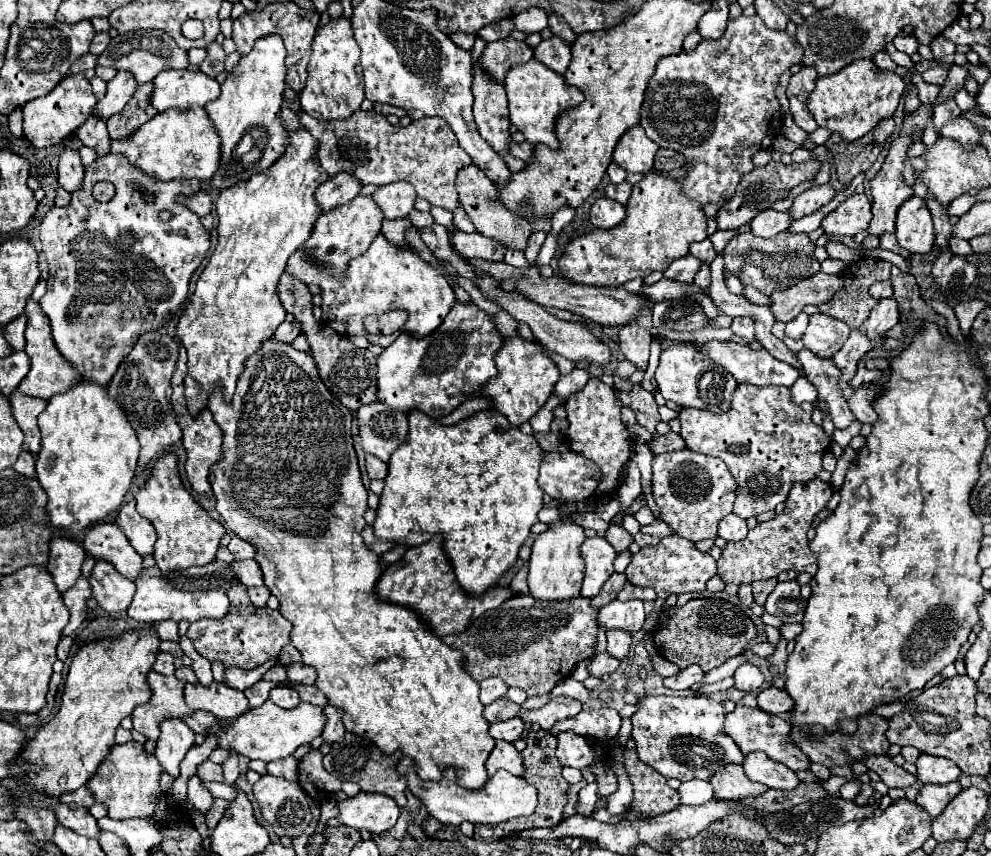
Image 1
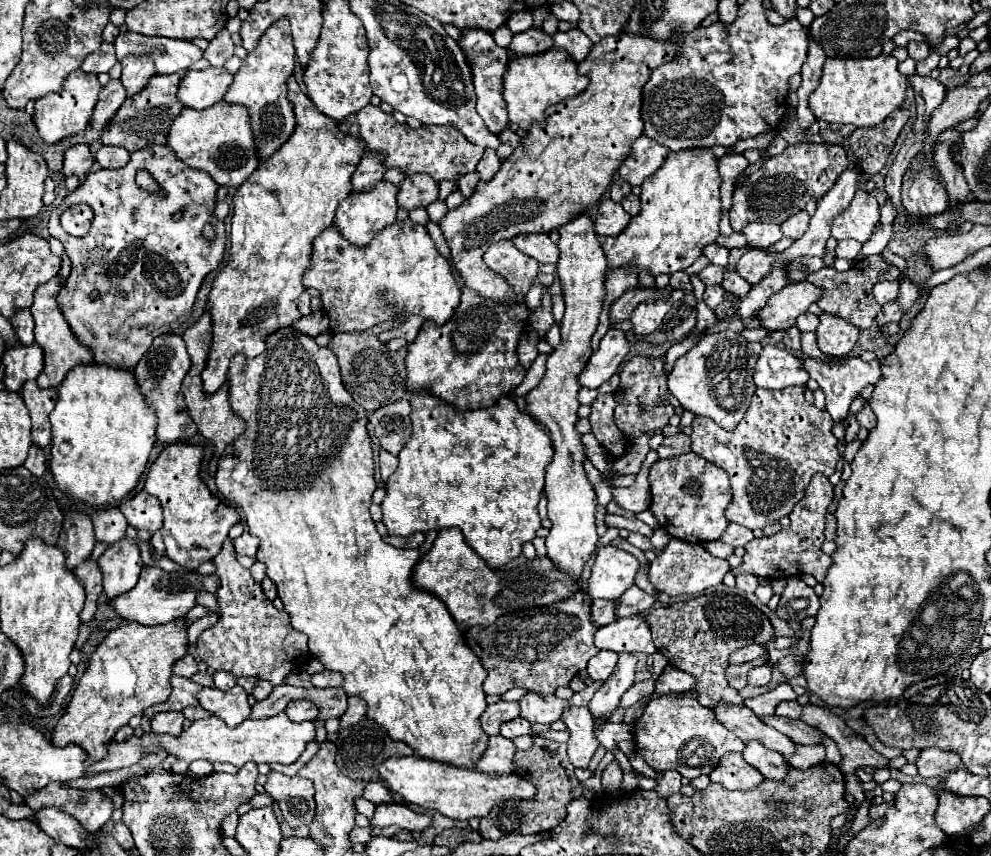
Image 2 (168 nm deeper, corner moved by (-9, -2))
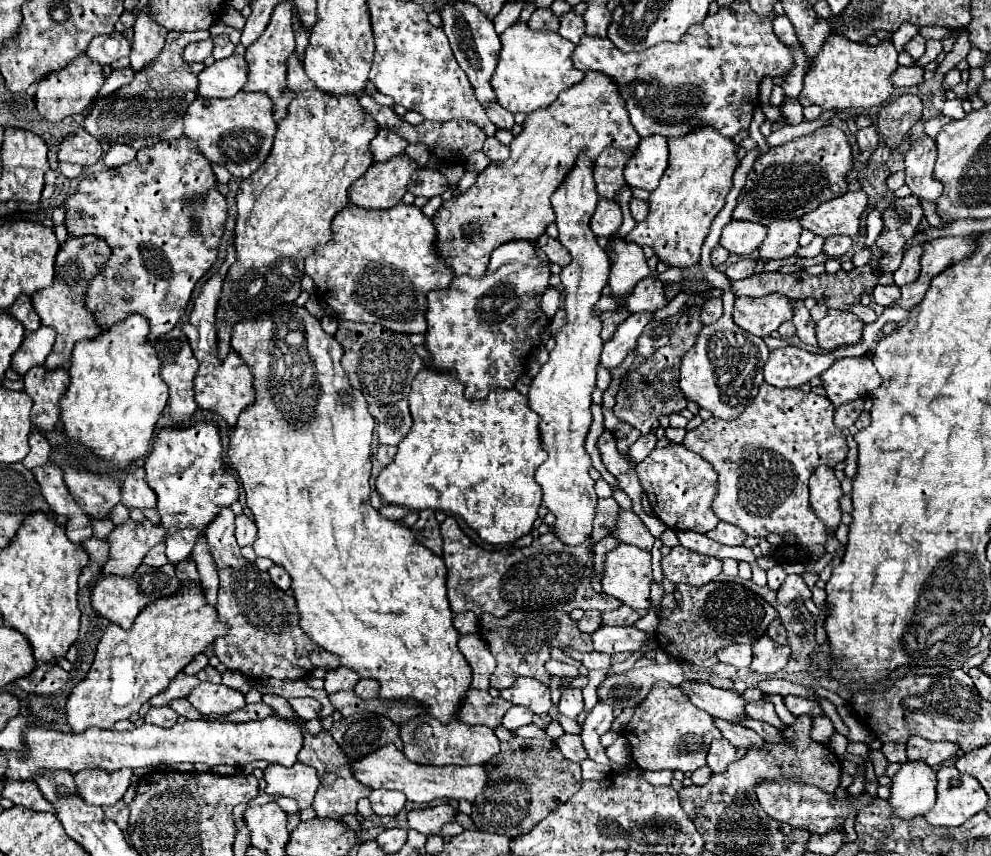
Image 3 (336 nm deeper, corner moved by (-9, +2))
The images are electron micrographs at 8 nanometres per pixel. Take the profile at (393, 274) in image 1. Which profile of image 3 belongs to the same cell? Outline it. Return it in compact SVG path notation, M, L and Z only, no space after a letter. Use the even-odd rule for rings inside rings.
M354 205L344 207L332 221L332 239L318 247L314 255L306 259L306 275L316 283L316 291L322 301L344 321L360 323L380 323L396 333L424 333L424 297L432 289L448 289L454 273L438 257L436 229L434 223L414 205L396 205L386 211L366 211Z

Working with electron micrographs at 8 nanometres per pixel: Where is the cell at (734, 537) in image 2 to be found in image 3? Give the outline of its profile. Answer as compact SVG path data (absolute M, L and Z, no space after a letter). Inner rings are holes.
M720 521L716 525L716 529L710 531L708 537L718 541L718 543L722 543L722 545L742 545L744 539L746 539L746 533L742 533L742 529L738 529L736 525Z

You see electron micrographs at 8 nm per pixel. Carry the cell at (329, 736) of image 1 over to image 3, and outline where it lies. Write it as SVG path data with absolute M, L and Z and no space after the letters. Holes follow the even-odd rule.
M360 679L354 687L354 693L360 697L360 699L376 699L378 695L378 681L374 679Z

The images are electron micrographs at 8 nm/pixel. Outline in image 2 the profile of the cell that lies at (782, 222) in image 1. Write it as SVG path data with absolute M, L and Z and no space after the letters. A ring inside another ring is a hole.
M750 223L742 229L748 241L748 249L766 249L782 239L780 225L774 223Z

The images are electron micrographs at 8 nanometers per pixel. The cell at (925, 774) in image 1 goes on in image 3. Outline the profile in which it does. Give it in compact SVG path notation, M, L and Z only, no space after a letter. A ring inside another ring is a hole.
M912 737L908 743L908 759L910 761L924 761L930 767L936 767L944 761L948 761L950 757L956 755L958 745L954 743L934 743L934 741L926 741L922 737Z

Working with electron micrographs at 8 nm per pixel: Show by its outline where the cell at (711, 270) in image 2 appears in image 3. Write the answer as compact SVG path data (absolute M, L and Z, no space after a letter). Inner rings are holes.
M740 259L740 261L732 263L732 265L724 271L724 275L726 275L728 279L746 279L746 277L754 275L754 265L756 265L756 261L752 261L752 259Z

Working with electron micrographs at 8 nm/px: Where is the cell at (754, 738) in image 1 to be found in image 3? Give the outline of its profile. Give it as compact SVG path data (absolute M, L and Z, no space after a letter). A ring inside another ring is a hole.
M684 681L680 685L680 689L690 697L690 701L706 711L710 717L716 719L724 719L728 723L740 723L742 719L746 719L746 699L742 695L738 695L736 691L726 691L726 689L718 689L712 687L708 683L690 683Z

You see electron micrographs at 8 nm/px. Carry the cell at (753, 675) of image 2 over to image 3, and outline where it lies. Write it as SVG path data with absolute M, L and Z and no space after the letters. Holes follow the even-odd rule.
M766 635L760 637L754 645L752 645L754 657L752 657L752 665L750 669L754 673L760 675L774 675L780 669L784 669L784 665L788 663L790 657L790 647L788 645L780 645L772 639L768 639Z

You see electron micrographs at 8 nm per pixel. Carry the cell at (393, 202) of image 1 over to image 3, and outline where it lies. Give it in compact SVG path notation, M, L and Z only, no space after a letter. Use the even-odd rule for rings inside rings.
M428 167L416 169L408 183L408 191L412 195L422 195L426 199L440 195L446 189L448 189L448 181L444 179L444 175L436 169L428 169Z

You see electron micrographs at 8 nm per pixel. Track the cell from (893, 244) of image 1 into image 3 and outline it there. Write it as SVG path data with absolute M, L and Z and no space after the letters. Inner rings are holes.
M918 65L912 67L898 67L892 73L892 83L896 87L912 87L924 81L924 69Z

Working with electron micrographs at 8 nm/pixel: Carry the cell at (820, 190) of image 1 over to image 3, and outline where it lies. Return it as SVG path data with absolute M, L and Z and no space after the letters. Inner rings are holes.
M782 219L782 221L770 223L766 241L758 249L760 257L764 257L764 259L786 259L786 257L794 255L794 251L798 249L800 233L802 233L800 219Z

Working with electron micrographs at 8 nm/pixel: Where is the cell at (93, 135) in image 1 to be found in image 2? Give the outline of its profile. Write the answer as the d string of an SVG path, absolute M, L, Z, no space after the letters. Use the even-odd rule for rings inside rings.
M110 79L110 83L106 83L100 91L98 103L94 107L94 115L92 115L92 127L102 131L106 127L106 123L110 121L110 117L114 117L114 113L118 111L118 105L122 105L126 99L126 89L122 85L120 79Z

